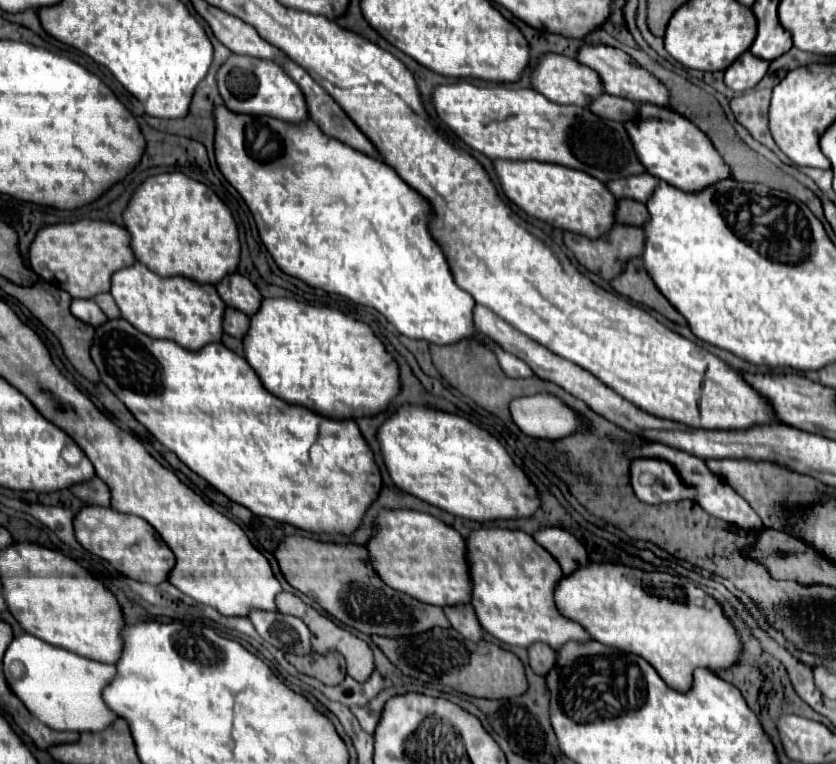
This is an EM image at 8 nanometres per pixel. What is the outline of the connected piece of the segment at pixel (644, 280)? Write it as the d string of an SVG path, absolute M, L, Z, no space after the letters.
M632 257L626 261L624 265L624 271L614 277L610 281L612 289L636 303L642 303L662 315L666 315L668 319L672 319L674 323L680 323L684 325L684 317L670 305L670 301L658 291L658 287L650 281L648 273L644 271L642 267L642 259L640 257Z

